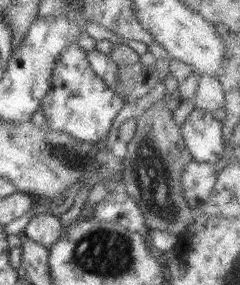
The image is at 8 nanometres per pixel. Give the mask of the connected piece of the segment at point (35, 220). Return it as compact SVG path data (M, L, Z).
M43 213L30 218L23 234L25 237L49 249L61 237L64 227L65 221L63 217Z

